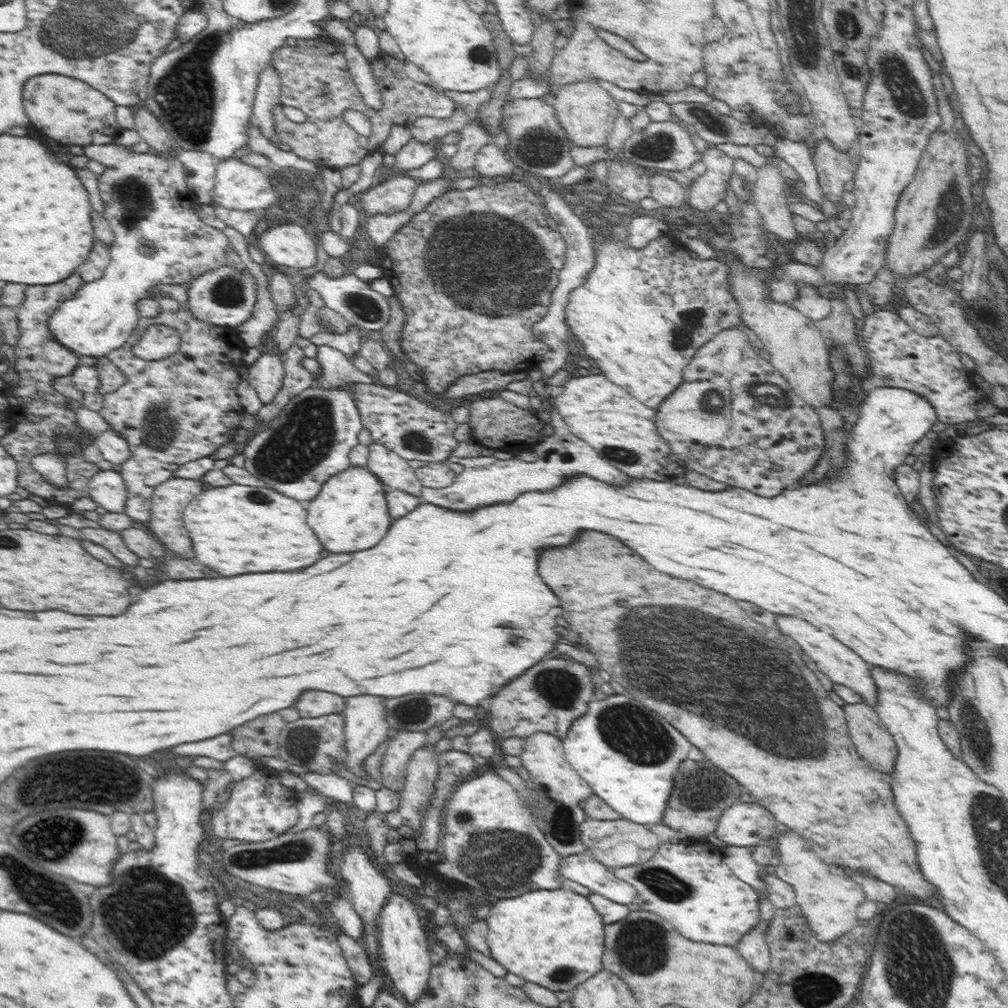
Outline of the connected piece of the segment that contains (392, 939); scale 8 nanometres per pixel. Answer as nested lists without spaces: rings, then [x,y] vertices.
[[[391,894],[386,906],[380,909],[377,920],[380,970],[384,975],[390,976],[396,990],[409,1004],[416,1004],[424,994],[430,969],[433,967],[429,957],[430,949],[427,947],[430,942],[427,940],[427,932],[422,927],[423,920],[418,915],[416,904],[406,894]]]

